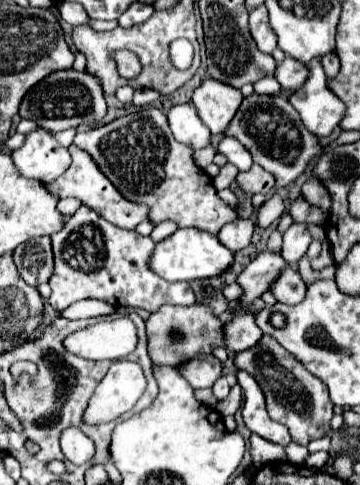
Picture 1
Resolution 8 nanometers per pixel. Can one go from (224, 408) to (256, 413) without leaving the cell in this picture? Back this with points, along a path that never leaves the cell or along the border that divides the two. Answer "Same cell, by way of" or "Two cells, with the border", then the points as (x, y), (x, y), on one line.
Two cells, with the border (238, 383), (241, 386), (241, 391), (243, 392), (243, 403), (241, 403), (240, 412)

